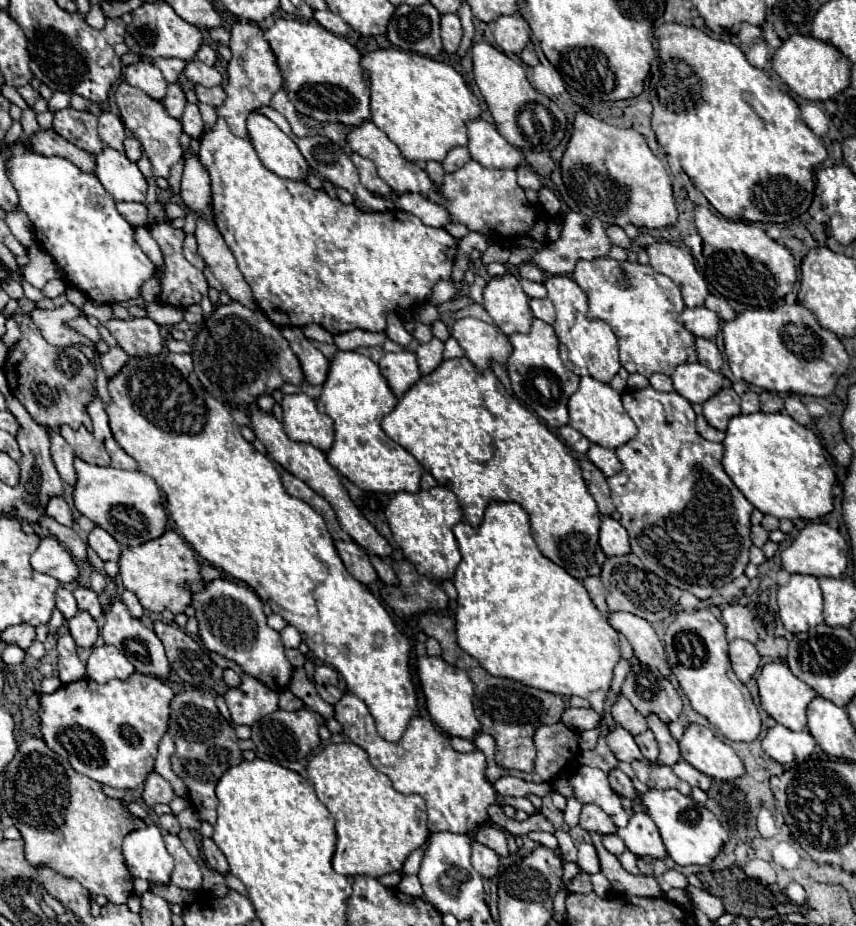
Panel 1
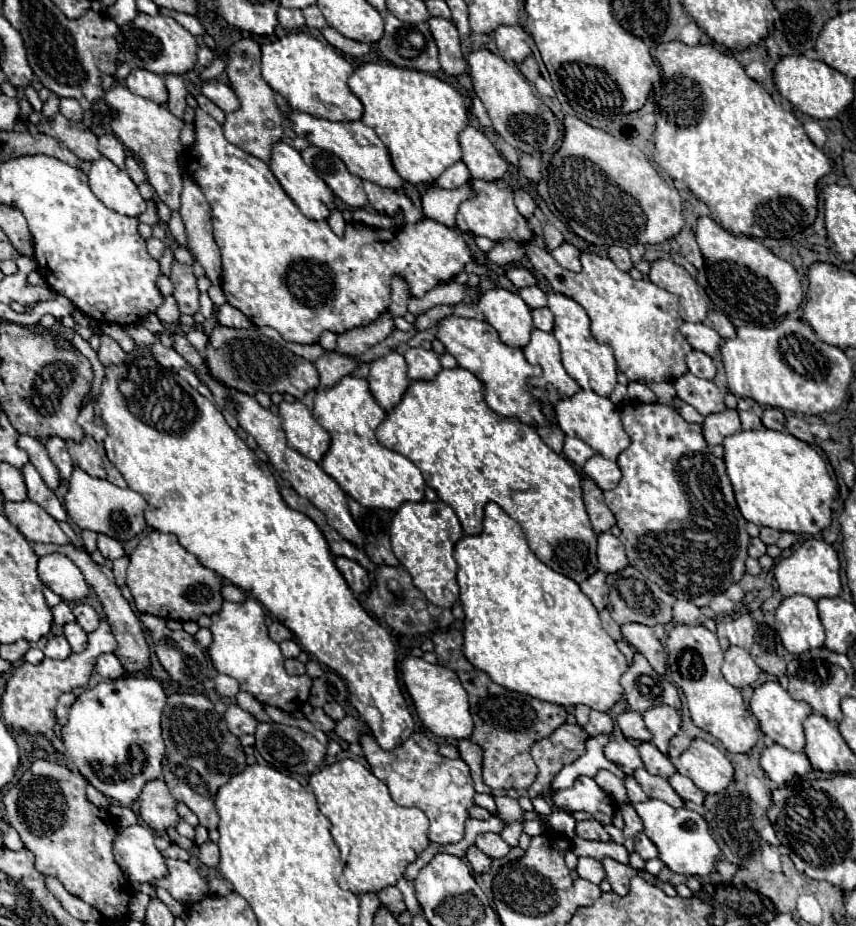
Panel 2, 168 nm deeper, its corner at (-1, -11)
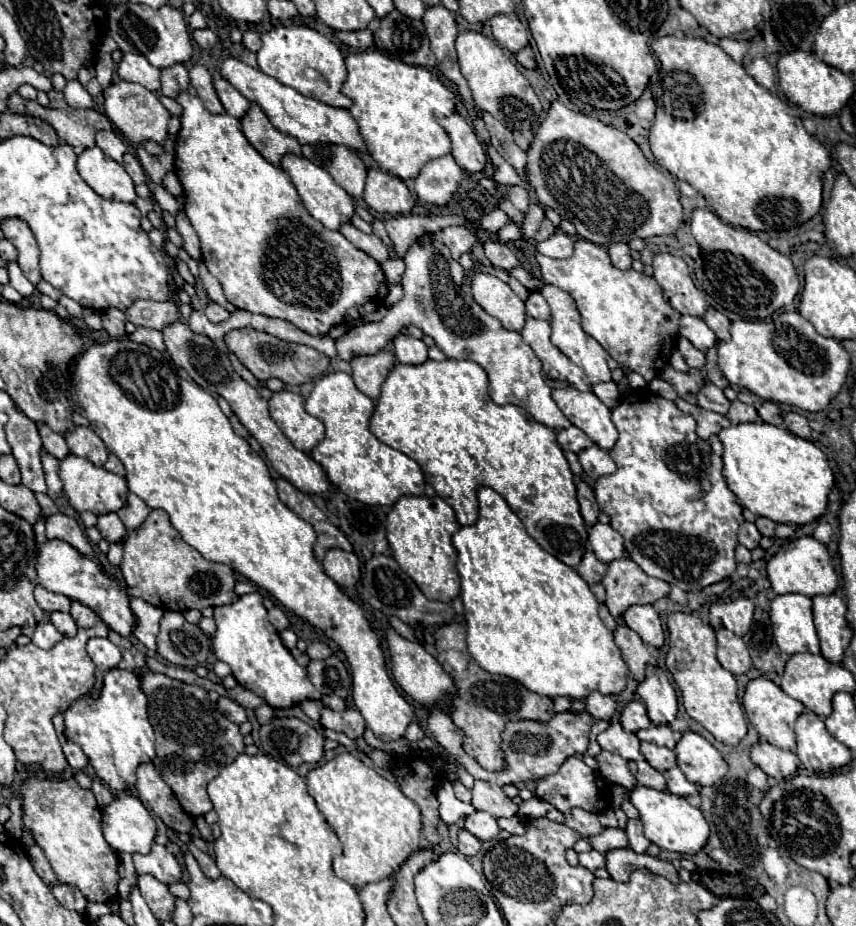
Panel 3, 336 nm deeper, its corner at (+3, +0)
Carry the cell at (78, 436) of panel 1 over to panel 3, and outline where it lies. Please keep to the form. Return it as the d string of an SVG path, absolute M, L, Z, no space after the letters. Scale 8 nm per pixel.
M77 426L75 430L65 432L65 440L67 440L67 446L69 446L71 454L87 458L95 466L103 466L107 462L109 452L107 452L103 440L91 428Z

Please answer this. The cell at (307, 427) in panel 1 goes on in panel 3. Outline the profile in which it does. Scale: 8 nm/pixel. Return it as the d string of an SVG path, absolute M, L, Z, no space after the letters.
M275 392L269 400L269 414L291 444L305 454L309 454L325 434L323 422L305 412L303 398L297 392Z

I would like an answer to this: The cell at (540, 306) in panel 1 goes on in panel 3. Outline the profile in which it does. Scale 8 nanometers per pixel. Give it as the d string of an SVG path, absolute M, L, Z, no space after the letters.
M533 290L529 294L529 298L525 302L525 308L527 308L527 316L531 316L531 318L539 318L539 320L549 320L551 318L549 304L541 296L541 292L537 292L537 290Z

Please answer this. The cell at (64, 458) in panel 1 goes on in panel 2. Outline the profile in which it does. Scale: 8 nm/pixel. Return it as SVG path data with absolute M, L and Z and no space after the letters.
M49 437L49 439L45 439L45 449L47 449L51 461L55 463L55 467L59 469L61 481L67 481L73 471L73 459L65 447L65 441L61 437Z

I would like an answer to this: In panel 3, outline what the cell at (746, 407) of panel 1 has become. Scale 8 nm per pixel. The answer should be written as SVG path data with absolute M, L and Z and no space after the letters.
M739 400L731 402L731 410L729 410L729 416L731 424L743 424L743 422L759 422L759 414L753 406L747 406Z

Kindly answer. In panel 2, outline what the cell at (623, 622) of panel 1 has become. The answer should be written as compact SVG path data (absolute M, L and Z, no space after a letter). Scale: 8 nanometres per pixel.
M625 623L625 625L621 625L621 633L623 633L623 639L627 639L629 645L633 645L635 651L641 653L659 675L665 675L665 657L667 655L663 651L663 645L659 643L659 639L655 639L651 627L641 625L641 623Z

